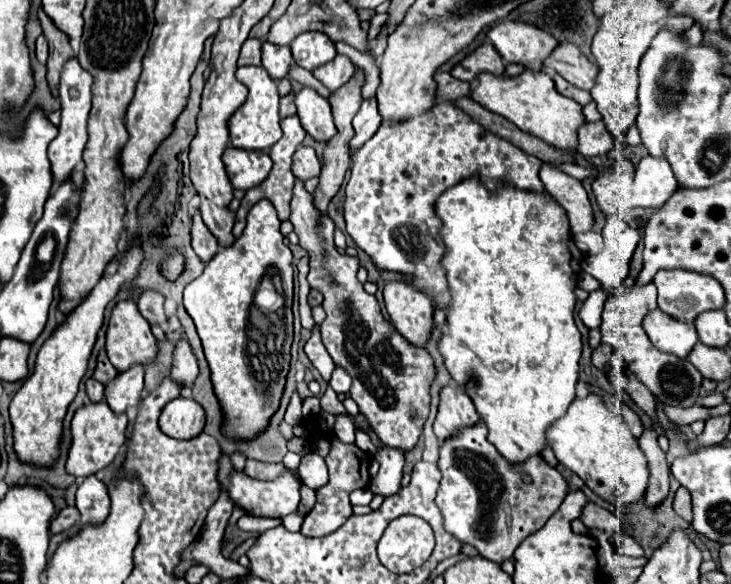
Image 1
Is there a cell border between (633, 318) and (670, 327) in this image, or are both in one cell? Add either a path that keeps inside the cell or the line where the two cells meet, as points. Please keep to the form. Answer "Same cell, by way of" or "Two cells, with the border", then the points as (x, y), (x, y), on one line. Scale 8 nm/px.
Two cells, with the border (658, 309), (649, 312), (643, 320), (643, 328), (649, 340), (661, 352), (665, 352), (665, 354), (672, 354), (682, 359), (688, 358)

